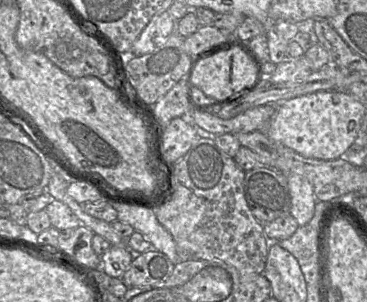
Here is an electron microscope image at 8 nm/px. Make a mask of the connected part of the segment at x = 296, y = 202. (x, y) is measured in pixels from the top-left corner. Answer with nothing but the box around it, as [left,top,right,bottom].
[281,172,319,226]

